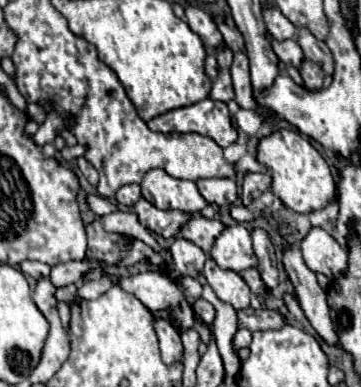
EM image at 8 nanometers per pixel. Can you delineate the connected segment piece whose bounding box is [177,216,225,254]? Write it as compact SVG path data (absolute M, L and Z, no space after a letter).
M193 216L179 228L177 238L187 238L189 242L197 244L207 254L209 248L213 246L215 236L219 236L223 228L225 226L219 220L207 220L201 216Z

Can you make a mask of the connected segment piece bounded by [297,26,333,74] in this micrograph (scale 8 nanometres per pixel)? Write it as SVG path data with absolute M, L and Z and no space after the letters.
M303 26L299 28L297 40L299 40L297 44L301 46L303 54L305 54L309 60L321 64L321 68L323 68L325 74L333 74L333 56L331 56L331 50L327 48L325 42L317 40L317 38L315 38L307 28L303 28Z

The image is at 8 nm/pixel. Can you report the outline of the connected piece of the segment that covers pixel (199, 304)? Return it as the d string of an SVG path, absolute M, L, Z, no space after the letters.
M197 298L197 300L195 300L195 314L197 314L199 318L203 318L205 324L211 324L213 318L215 318L215 308L213 308L207 300Z

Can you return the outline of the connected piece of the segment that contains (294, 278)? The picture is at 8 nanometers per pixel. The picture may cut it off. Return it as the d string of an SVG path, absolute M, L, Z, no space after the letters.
M285 250L283 252L283 266L289 274L291 284L295 286L295 294L297 300L309 320L309 324L313 326L313 330L329 344L329 346L337 346L339 344L339 336L335 334L333 326L331 326L331 316L329 316L329 304L327 304L327 294L325 290L317 284L315 280L315 272L311 272L299 250Z

